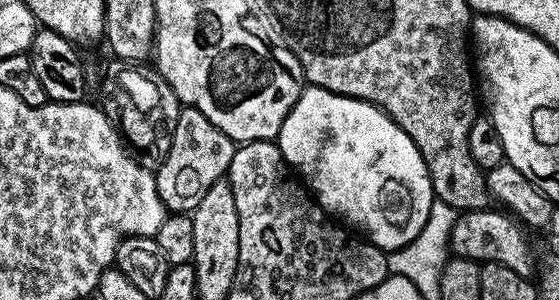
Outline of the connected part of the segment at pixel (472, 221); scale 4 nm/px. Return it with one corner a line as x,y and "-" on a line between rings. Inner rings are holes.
499,208
491,209
469,210
456,217
451,233
450,253
480,264
500,262
505,264
505,268
513,268
517,276
531,278
537,270
537,258
531,255
531,242
527,239
528,231
510,213

